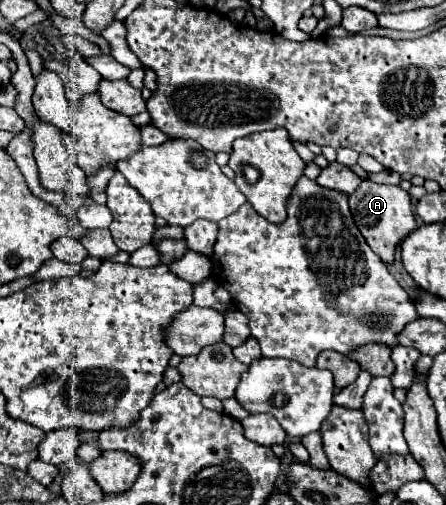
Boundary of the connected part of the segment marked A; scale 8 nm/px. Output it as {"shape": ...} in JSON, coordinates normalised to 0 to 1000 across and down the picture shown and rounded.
{"shape":[[[823,354],[787,382],[783,410],[787,410],[791,434],[796,434],[809,465],[818,469],[823,485],[854,509],[859,521],[877,521],[886,485],[904,469],[913,469],[926,453],[935,453],[922,386],[917,386],[917,378],[899,374],[895,366],[854,366],[854,362]]]}

